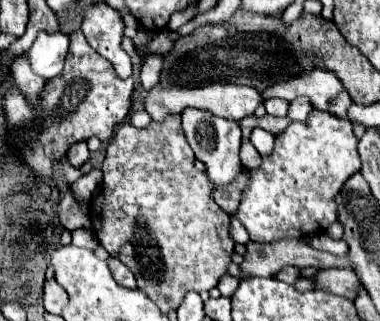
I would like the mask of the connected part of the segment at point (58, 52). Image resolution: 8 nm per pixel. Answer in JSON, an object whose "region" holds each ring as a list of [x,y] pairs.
{"region":[[[41,32],[33,46],[25,52],[31,68],[35,74],[43,78],[55,78],[63,70],[63,60],[69,48],[67,34],[47,34]]]}

